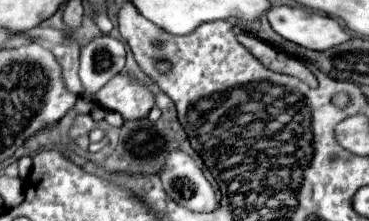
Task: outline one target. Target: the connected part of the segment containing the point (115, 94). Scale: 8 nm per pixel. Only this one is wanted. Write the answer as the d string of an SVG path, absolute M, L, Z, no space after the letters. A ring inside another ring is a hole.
M118 73L106 87L96 91L94 99L102 109L118 111L126 121L142 119L152 109L152 93L148 87L124 73Z

